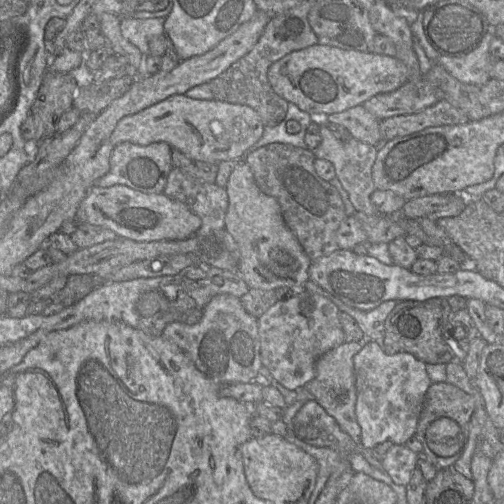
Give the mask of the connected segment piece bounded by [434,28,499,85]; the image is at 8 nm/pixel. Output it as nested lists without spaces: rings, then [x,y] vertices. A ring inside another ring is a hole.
[[[491,28],[472,52],[462,57],[440,56],[434,63],[462,83],[483,85],[491,79],[490,71],[495,61],[499,61],[490,53],[490,43],[494,37],[494,28]]]

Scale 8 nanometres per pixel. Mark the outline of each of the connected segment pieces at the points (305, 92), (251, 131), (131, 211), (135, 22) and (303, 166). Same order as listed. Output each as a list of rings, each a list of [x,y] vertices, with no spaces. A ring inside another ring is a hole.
[[[315,44],[273,63],[268,80],[279,96],[308,112],[314,121],[362,105],[378,94],[395,91],[408,81],[408,69],[395,56]]]
[[[177,94],[120,119],[110,141],[114,146],[122,142],[140,146],[165,142],[193,160],[218,164],[221,161],[242,159],[244,152],[262,137],[264,128],[258,113],[247,105],[216,99],[198,100],[186,94]],[[215,121],[224,126],[222,134],[214,135],[212,124]]]
[[[95,184],[81,201],[76,219],[111,229],[119,237],[137,242],[183,240],[194,235],[202,224],[201,218],[183,202],[164,193],[147,194],[120,184],[111,187]]]
[[[122,18],[120,29],[123,37],[146,56],[151,55],[149,42],[152,38],[165,35],[165,18],[134,19]]]
[[[284,143],[265,145],[245,158],[257,185],[278,201],[286,225],[312,261],[340,249],[336,234],[347,217],[338,190],[315,171],[315,159],[313,150]]]

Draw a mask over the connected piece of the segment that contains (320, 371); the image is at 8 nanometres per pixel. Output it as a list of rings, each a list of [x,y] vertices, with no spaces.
[[[365,337],[359,341],[344,342],[320,356],[315,364],[315,377],[304,386],[315,396],[315,401],[336,420],[341,430],[357,444],[361,444],[361,427],[355,413],[357,393],[353,358],[369,341],[371,339]]]

